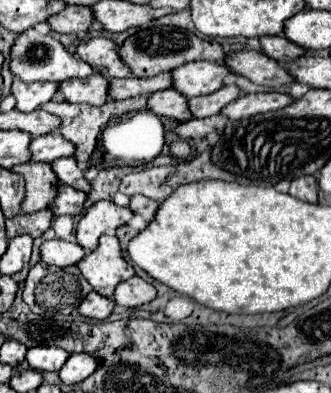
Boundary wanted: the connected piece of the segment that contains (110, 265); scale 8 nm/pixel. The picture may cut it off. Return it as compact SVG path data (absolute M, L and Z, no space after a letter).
M112 233L100 237L100 245L78 263L78 269L92 289L108 299L112 299L112 293L120 281L134 275L132 265L124 261L120 243Z

